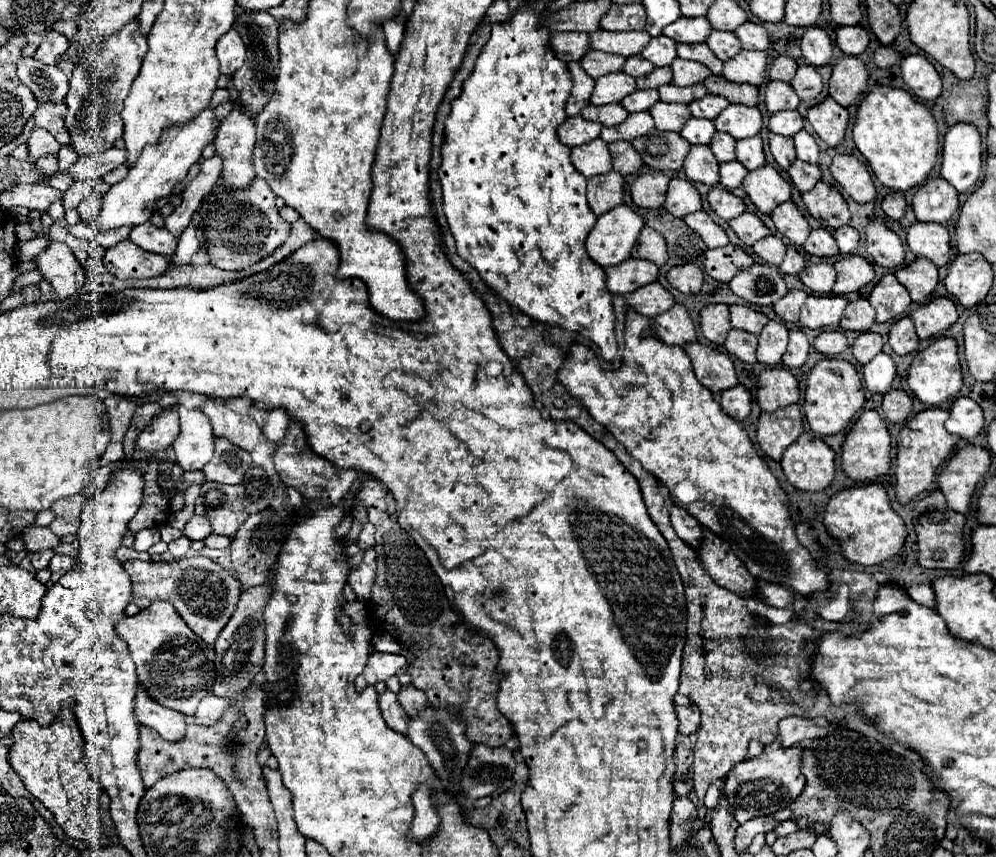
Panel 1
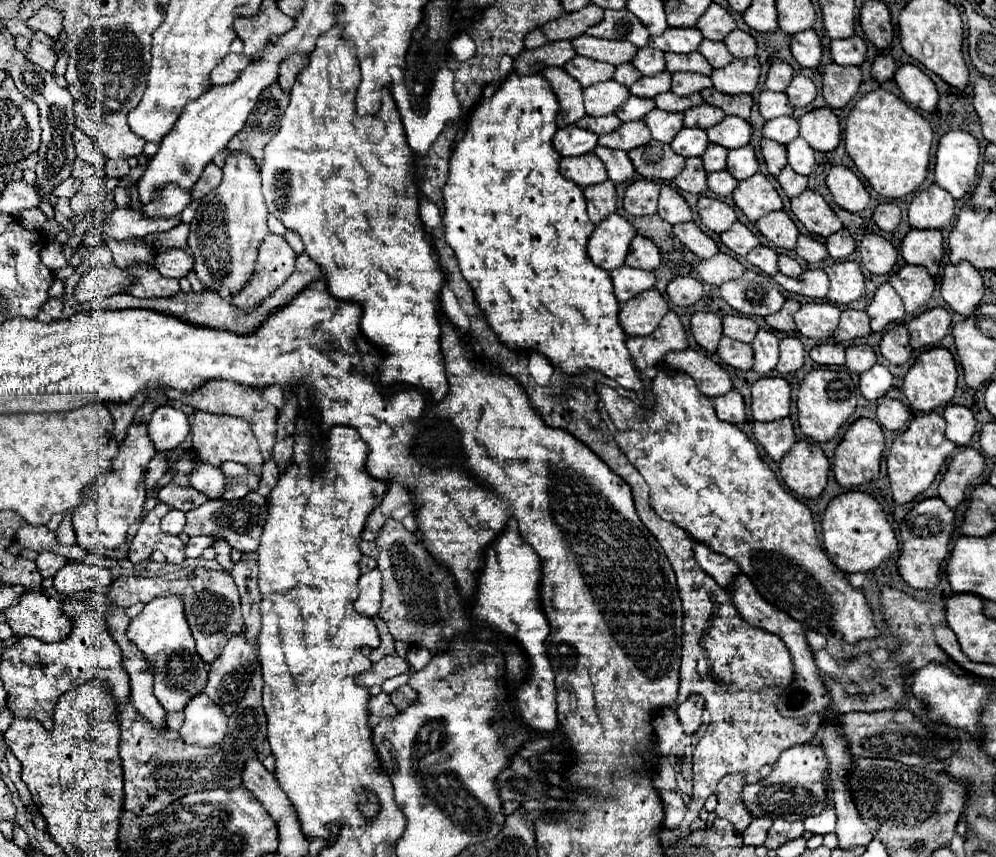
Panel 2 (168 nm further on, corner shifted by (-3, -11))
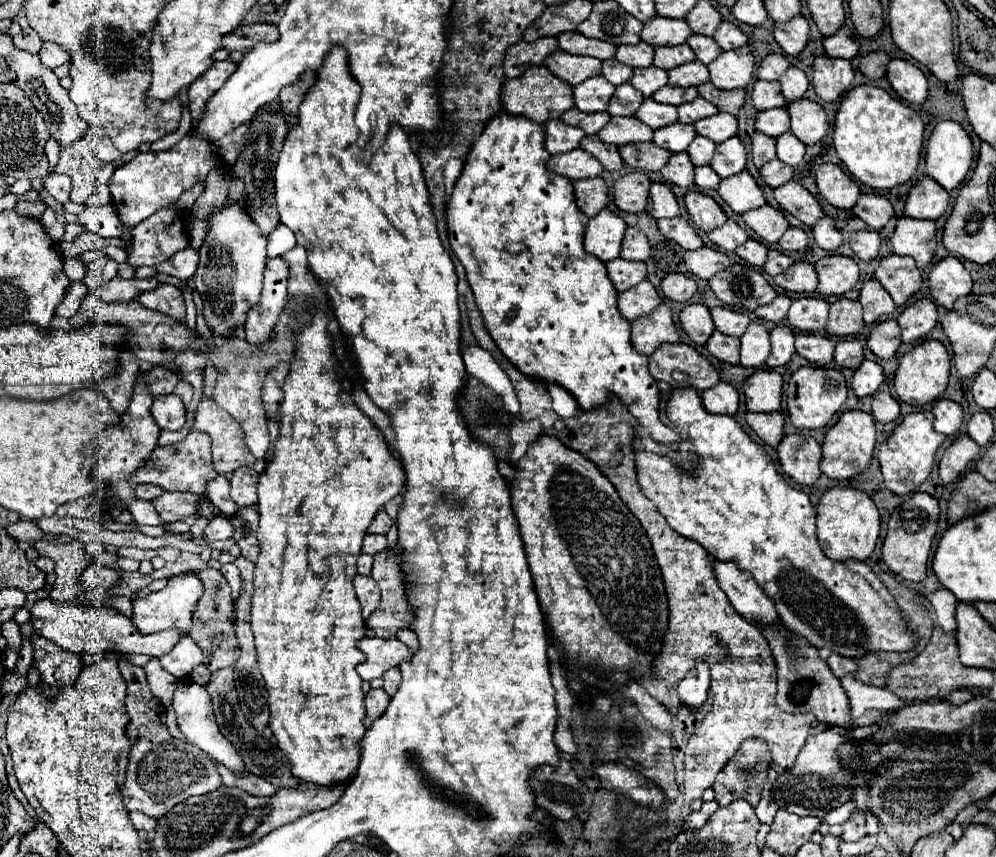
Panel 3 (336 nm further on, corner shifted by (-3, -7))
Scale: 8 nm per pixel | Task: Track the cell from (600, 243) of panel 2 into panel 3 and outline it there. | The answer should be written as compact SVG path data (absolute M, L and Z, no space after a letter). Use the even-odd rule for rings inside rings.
M604 208L586 224L584 250L600 258L602 262L610 262L620 256L624 230L626 222L608 208Z

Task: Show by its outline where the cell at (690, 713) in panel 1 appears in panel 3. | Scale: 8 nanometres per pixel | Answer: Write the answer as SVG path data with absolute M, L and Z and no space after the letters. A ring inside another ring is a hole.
M696 660L696 666L690 668L686 672L686 676L680 680L678 696L690 708L698 708L706 700L708 688L710 688L710 670L708 670L708 664L702 662L702 660Z

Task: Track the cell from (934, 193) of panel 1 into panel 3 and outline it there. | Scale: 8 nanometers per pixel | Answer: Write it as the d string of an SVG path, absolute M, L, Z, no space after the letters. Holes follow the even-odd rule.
M920 176L908 192L904 216L910 218L924 218L924 220L938 220L948 208L948 192L930 180L930 176Z

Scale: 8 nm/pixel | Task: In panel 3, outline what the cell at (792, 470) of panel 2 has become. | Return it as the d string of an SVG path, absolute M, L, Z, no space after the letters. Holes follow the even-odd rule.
M806 434L784 436L778 444L778 460L782 470L802 486L810 486L820 476L820 444Z

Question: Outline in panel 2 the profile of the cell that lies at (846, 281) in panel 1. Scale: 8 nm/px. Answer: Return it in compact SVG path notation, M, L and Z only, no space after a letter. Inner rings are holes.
M836 262L826 266L824 272L830 278L830 292L826 296L830 302L848 304L864 294L866 280L858 262Z

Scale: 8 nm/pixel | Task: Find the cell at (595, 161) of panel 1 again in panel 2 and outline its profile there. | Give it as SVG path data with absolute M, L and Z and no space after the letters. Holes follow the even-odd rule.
M594 152L584 154L584 156L576 156L576 158L562 158L560 172L562 172L562 176L580 184L582 188L608 180L606 168Z

